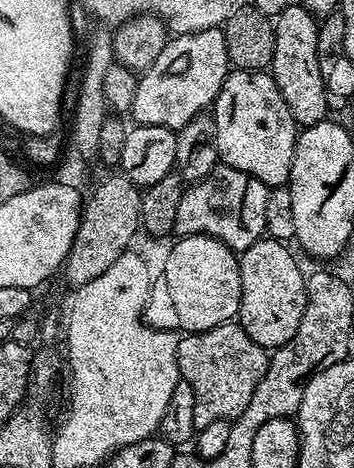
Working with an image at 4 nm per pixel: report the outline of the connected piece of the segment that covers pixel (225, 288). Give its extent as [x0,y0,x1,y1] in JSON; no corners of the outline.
[165,234,241,334]

